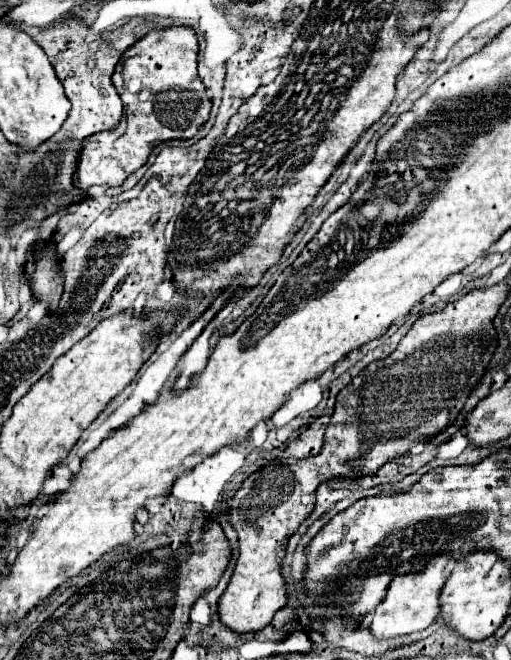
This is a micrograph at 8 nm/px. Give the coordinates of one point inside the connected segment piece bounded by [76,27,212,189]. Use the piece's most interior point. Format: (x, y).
(156, 79)

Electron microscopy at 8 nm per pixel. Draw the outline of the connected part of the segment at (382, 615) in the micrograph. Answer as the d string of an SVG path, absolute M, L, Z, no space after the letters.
M434 557L424 571L420 573L408 573L408 575L398 575L390 587L386 597L380 601L380 605L374 611L374 619L368 627L370 635L378 641L400 637L400 635L410 635L414 631L424 631L428 625L434 623L436 615L440 613L438 609L438 593L446 581L442 575L444 565L448 563L448 557Z

